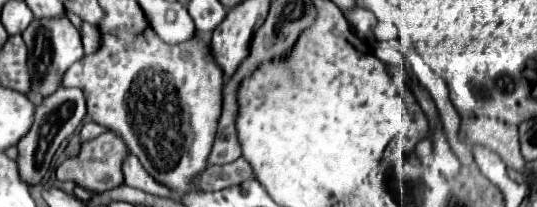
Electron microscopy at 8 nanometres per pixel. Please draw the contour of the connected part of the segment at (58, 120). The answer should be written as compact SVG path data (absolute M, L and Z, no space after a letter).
M57 89L57 93L43 99L35 107L35 119L33 119L33 125L31 125L29 133L17 143L17 149L19 149L19 155L17 155L19 175L29 187L39 185L45 179L55 151L59 149L63 139L67 139L81 125L85 115L87 115L85 97L79 89Z

